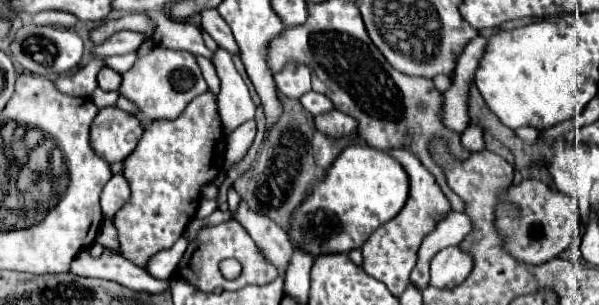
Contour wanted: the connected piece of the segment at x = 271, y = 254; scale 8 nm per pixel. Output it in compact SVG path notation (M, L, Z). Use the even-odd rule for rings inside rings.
M240 201L238 209L232 211L214 211L208 219L194 219L188 225L188 239L192 241L198 233L198 229L206 223L220 223L226 219L236 219L250 237L258 243L264 257L278 267L278 271L286 271L290 257L292 257L292 243L288 241L286 231L276 225L272 219L266 219L266 215L260 215L248 207L246 201Z

